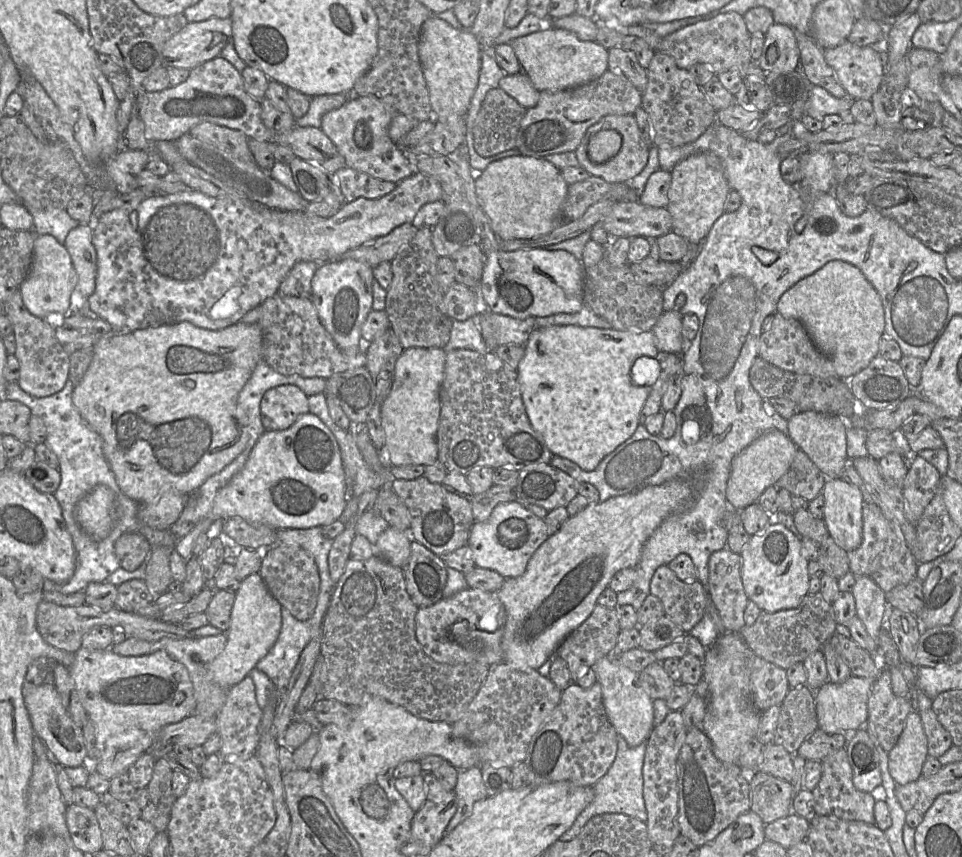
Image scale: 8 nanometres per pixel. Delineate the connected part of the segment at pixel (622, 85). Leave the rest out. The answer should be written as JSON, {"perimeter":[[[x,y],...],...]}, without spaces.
{"perimeter":[[[607,70],[586,84],[560,90],[541,91],[535,107],[529,108],[517,134],[520,155],[544,158],[551,154],[575,151],[587,129],[607,115],[633,115],[642,106],[642,93],[621,73]]]}

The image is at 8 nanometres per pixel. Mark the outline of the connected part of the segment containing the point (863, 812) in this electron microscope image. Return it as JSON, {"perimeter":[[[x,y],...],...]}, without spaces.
{"perimeter":[[[846,747],[838,749],[821,760],[821,778],[811,791],[814,797],[814,814],[835,816],[843,820],[862,821],[875,824],[874,806],[880,793],[867,793],[858,790],[853,783],[853,772],[848,762]]]}

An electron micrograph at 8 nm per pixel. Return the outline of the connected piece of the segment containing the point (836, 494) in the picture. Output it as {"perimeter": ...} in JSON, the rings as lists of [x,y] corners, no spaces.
{"perimeter":[[[840,478],[828,479],[822,490],[823,520],[835,543],[846,552],[862,542],[864,499],[861,490]]]}

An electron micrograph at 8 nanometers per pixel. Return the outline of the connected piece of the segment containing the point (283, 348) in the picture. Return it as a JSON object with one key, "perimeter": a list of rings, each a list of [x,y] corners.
{"perimeter":[[[275,294],[261,303],[258,321],[263,336],[263,359],[282,375],[297,374],[304,378],[331,376],[349,369],[365,367],[367,357],[360,347],[341,349],[322,325],[309,298]]]}

